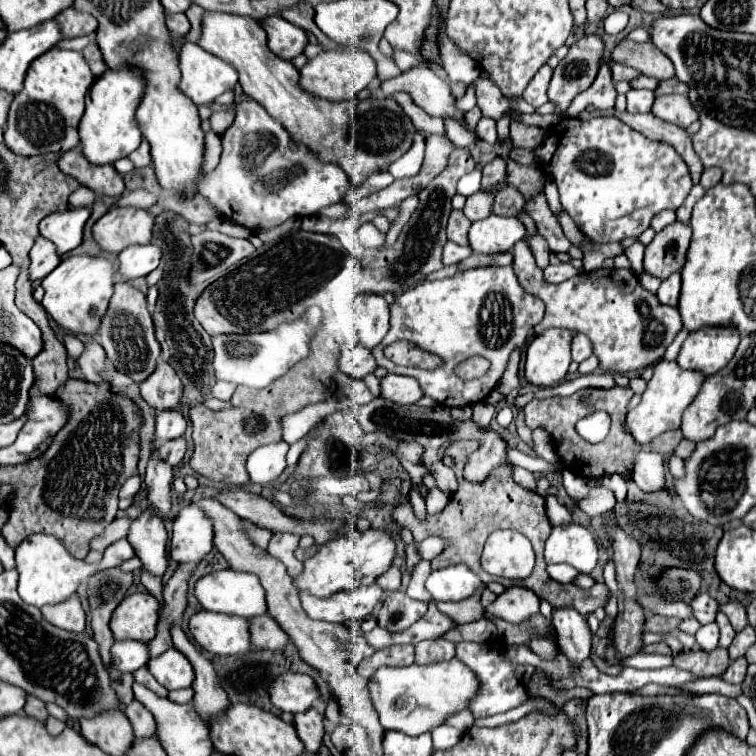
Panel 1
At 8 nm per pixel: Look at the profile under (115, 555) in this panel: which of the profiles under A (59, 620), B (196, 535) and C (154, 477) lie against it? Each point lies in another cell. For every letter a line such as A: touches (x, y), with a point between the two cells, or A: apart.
A: touches (58, 603)
B: apart
C: apart

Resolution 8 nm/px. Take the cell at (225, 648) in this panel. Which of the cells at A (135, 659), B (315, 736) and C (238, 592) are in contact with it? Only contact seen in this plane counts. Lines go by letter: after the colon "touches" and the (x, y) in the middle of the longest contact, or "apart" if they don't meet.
A: apart
B: apart
C: touches (225, 613)

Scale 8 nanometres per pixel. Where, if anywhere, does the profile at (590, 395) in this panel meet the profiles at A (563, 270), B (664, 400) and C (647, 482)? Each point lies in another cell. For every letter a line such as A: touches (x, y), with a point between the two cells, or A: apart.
A: apart
B: touches (636, 440)
C: touches (633, 460)

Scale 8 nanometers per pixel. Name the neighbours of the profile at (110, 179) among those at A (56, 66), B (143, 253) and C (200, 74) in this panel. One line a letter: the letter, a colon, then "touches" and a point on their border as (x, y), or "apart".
A: touches (68, 150)
B: apart
C: apart

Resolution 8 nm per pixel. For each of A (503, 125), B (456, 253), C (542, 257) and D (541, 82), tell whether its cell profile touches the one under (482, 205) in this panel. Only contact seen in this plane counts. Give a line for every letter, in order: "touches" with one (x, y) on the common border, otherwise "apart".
A: apart
B: apart
C: apart
D: apart

